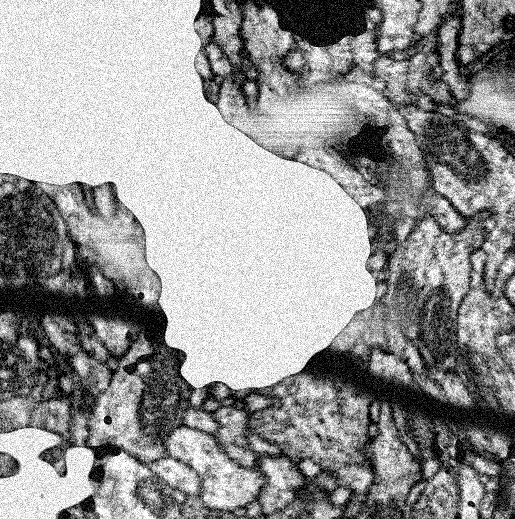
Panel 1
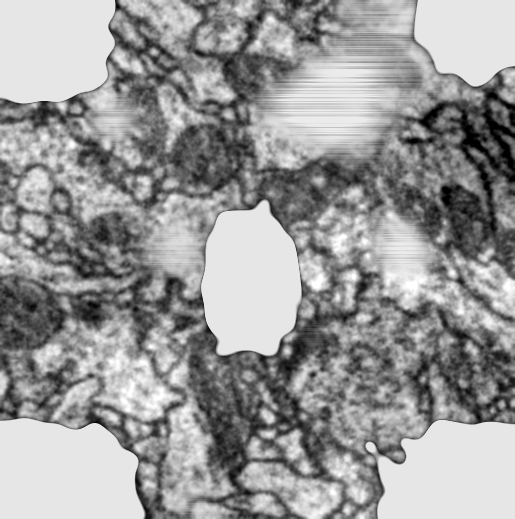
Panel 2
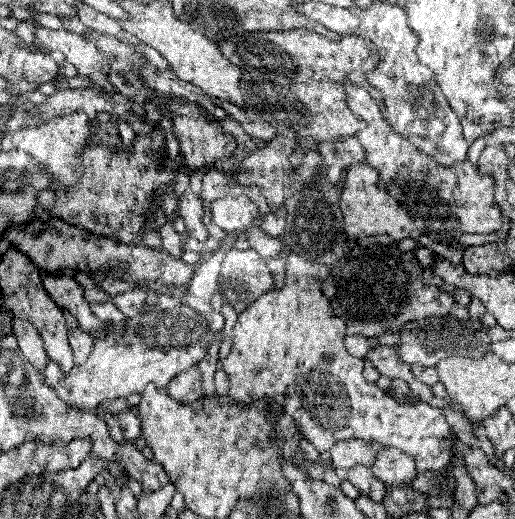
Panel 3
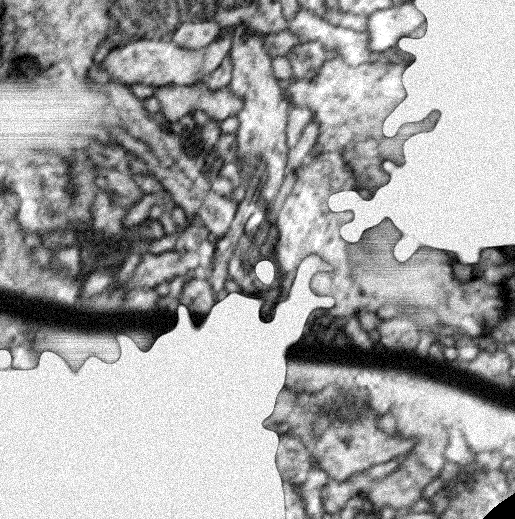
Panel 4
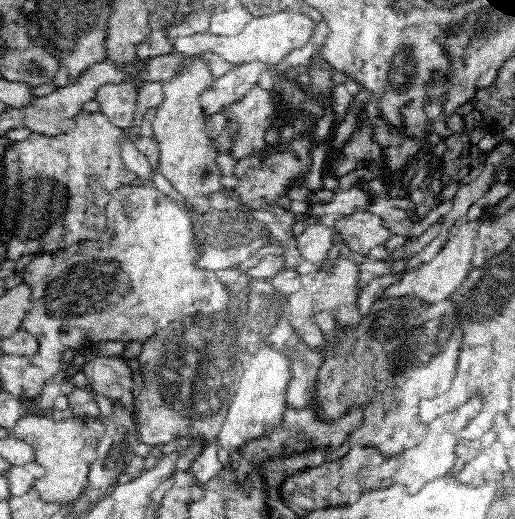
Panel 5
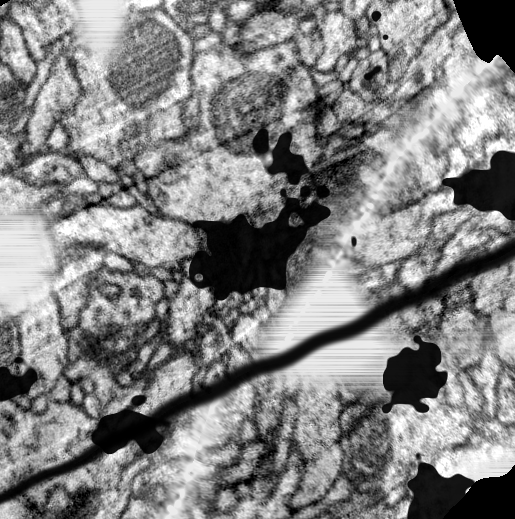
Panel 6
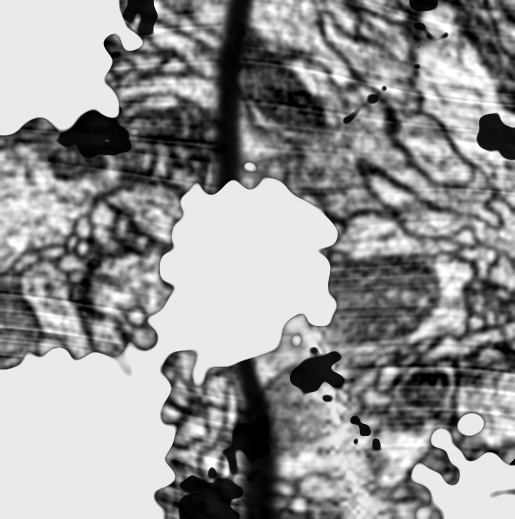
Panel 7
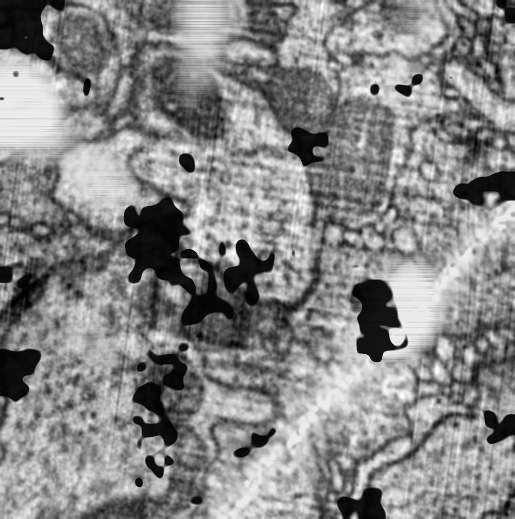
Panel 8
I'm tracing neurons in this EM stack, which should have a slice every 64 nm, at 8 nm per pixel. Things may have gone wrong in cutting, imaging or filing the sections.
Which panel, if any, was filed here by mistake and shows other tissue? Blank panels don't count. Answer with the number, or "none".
8

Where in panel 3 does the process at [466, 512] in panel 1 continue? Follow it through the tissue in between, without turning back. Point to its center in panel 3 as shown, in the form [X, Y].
[86, 59]

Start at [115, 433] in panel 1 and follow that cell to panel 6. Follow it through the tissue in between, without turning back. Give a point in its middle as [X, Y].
[137, 235]

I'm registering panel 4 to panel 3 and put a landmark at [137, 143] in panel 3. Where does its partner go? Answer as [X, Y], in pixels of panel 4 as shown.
[78, 259]

